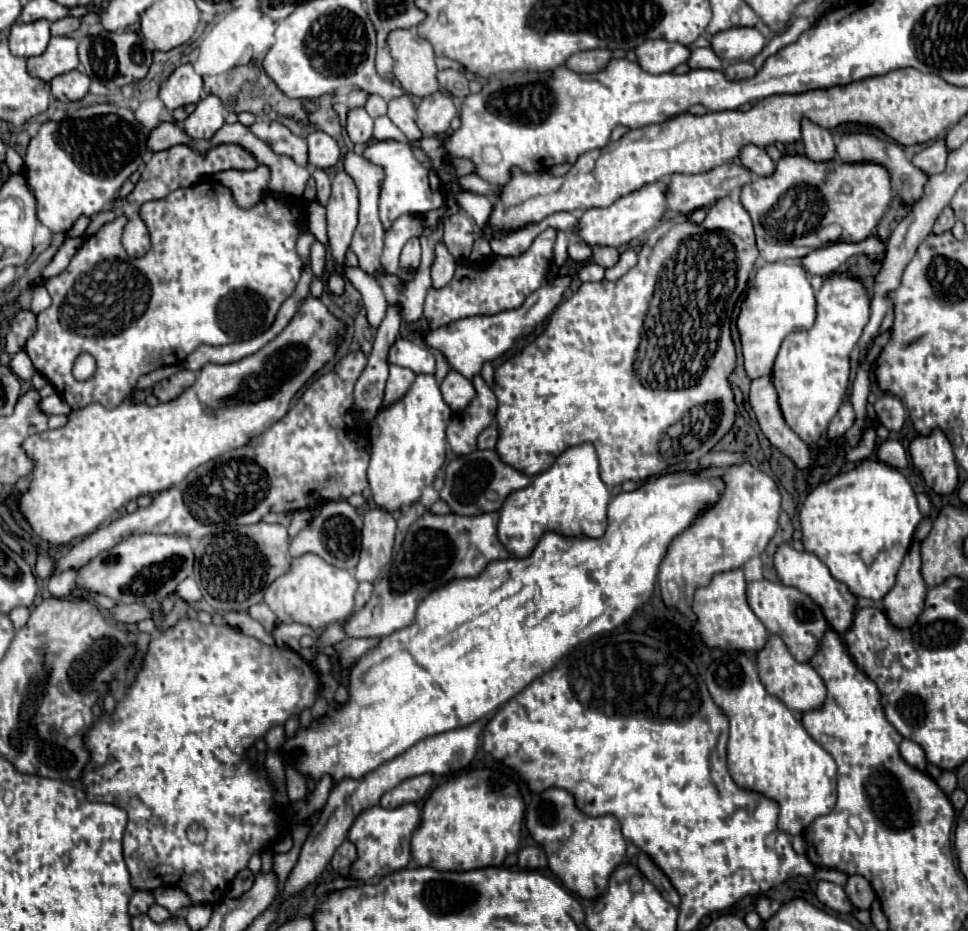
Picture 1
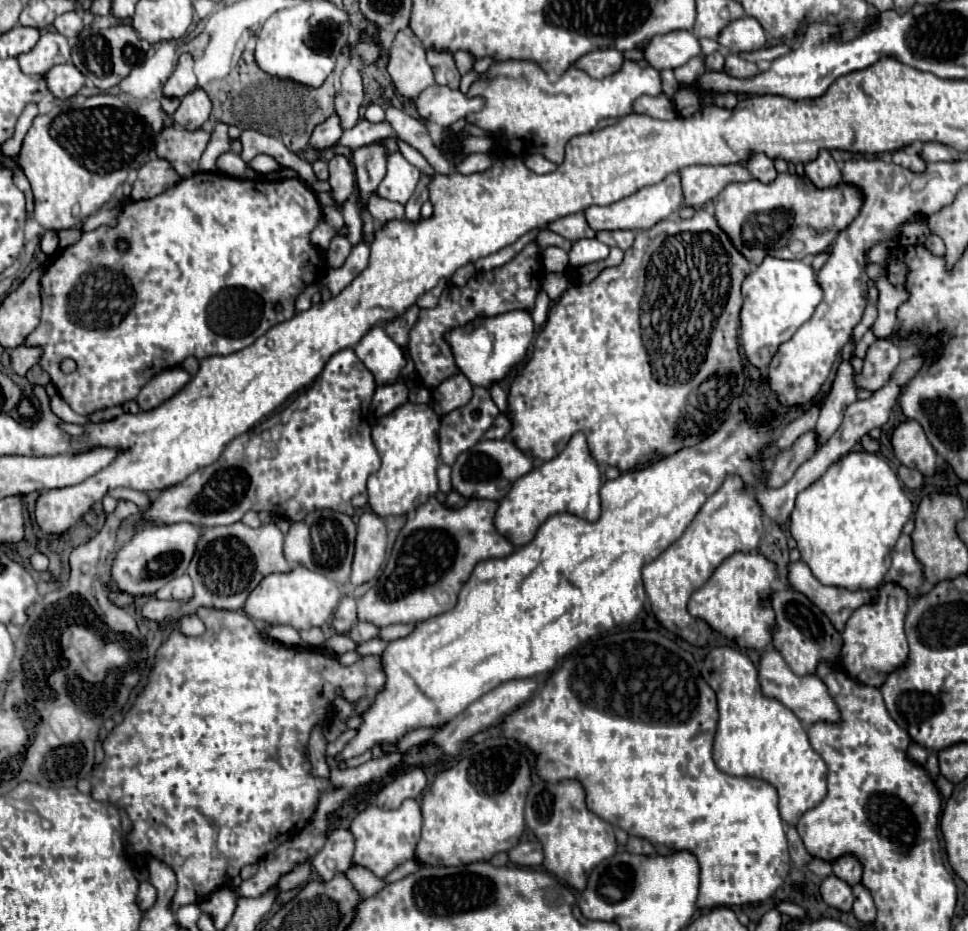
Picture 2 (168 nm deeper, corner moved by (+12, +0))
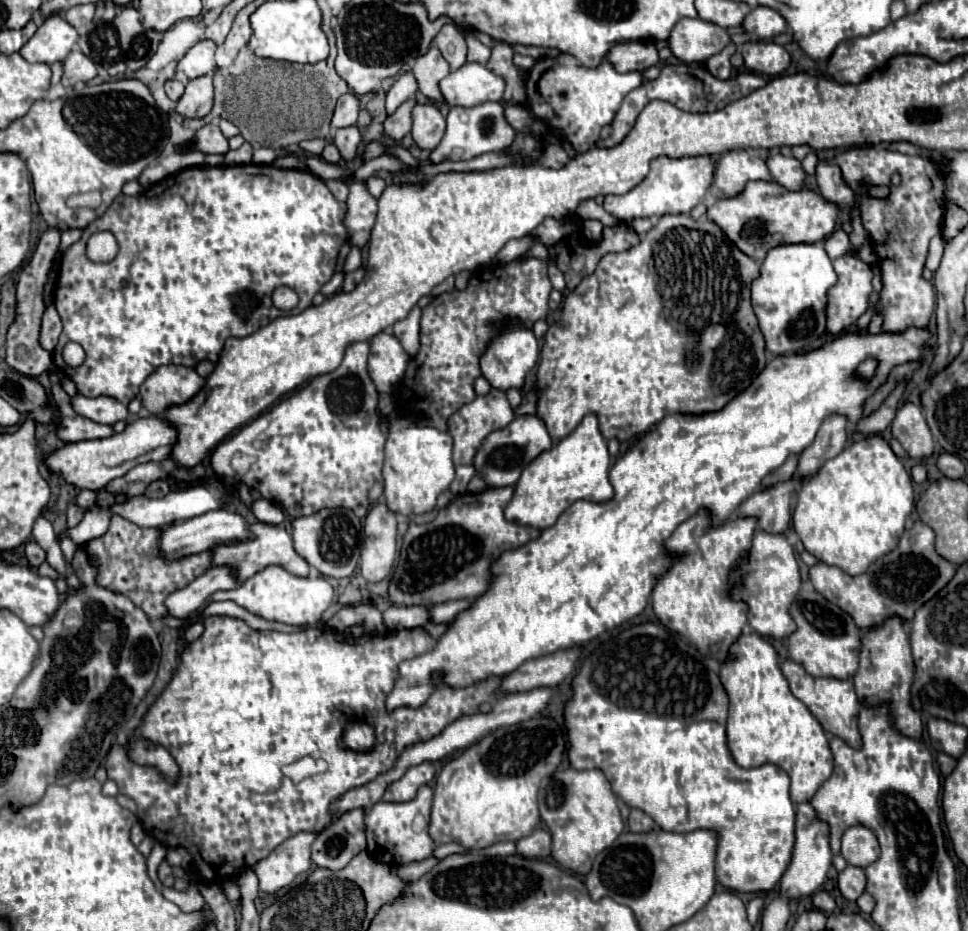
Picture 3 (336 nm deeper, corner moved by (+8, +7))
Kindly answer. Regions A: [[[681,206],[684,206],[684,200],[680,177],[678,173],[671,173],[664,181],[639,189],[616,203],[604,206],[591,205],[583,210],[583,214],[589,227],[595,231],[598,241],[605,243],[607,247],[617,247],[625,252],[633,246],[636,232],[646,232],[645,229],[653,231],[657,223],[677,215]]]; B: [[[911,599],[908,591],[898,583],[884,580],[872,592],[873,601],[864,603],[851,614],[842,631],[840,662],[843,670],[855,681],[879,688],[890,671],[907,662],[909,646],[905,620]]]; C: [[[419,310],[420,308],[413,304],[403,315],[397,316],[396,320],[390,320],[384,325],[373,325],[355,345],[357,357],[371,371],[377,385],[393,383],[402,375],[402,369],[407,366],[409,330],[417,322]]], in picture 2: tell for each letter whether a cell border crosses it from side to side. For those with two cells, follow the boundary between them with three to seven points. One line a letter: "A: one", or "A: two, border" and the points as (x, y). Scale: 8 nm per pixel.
A: two, border (595, 233), (601, 230), (626, 229), (634, 233)
B: one
C: two, border (383, 325), (385, 332), (406, 355)

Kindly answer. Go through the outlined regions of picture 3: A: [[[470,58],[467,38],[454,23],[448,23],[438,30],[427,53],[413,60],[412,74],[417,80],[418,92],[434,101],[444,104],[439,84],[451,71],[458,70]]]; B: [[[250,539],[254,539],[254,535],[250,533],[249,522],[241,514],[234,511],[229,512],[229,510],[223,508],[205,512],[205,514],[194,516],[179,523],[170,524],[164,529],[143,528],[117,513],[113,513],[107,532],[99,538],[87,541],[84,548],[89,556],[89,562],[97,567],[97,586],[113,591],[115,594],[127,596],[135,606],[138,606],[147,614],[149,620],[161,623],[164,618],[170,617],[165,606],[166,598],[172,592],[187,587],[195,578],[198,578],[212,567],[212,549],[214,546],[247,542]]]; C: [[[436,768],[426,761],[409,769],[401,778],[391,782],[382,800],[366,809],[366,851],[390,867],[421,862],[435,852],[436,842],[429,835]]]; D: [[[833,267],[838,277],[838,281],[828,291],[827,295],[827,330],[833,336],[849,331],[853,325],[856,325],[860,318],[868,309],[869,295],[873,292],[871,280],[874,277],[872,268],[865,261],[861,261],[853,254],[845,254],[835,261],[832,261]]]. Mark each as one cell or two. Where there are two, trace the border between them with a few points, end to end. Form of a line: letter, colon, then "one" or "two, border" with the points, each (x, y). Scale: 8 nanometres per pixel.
A: two, border (432, 45), (438, 50), (452, 70)
B: two, border (161, 529), (159, 549), (165, 557), (171, 560), (189, 553), (211, 549)
C: two, border (430, 785), (422, 785), (414, 796), (406, 801), (382, 800)
D: one

